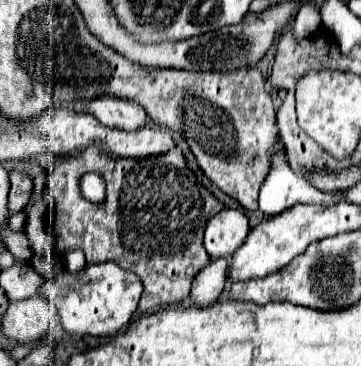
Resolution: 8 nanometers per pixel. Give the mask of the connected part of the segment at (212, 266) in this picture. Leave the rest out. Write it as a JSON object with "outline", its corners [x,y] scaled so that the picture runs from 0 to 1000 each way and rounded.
{"outline":[[[609,705],[582,716],[532,770],[532,831],[543,836],[582,836],[615,803],[632,765],[632,710]]]}

